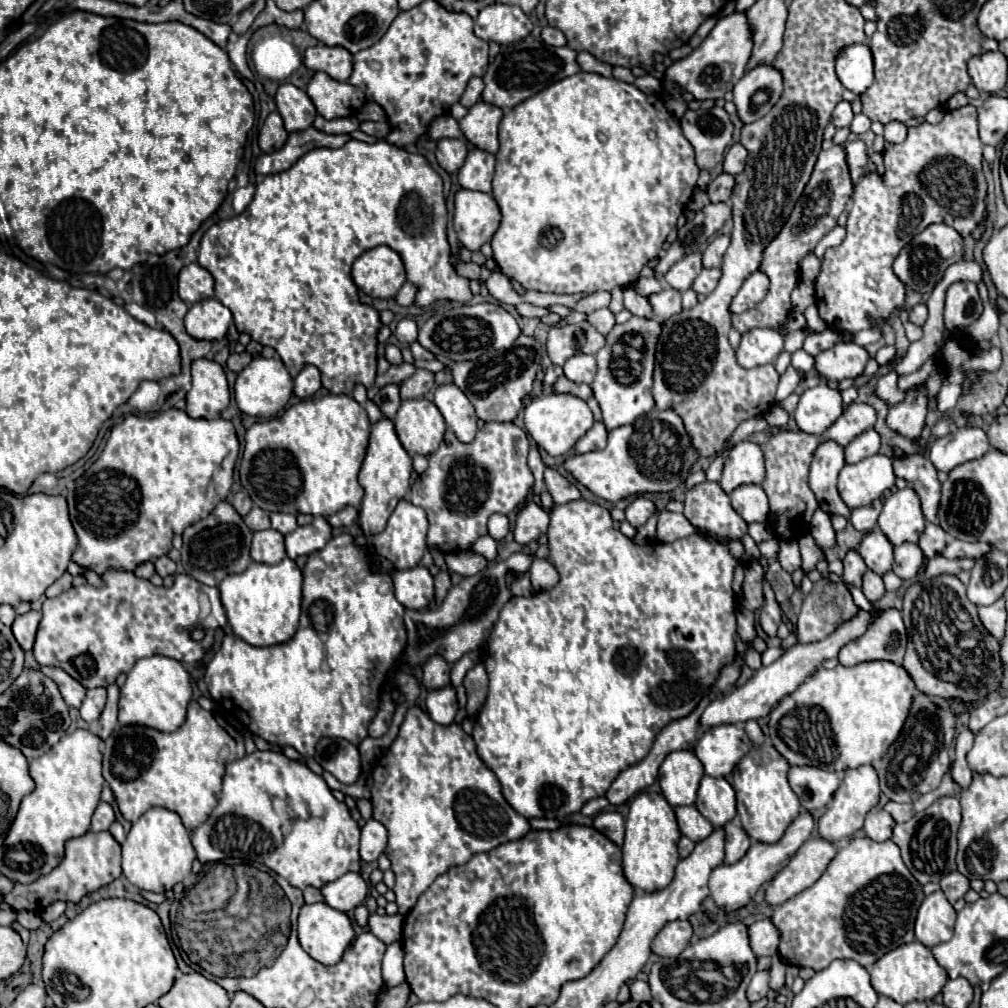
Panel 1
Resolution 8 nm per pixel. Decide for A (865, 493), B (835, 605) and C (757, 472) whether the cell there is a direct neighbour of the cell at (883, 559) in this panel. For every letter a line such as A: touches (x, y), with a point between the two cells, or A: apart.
A: apart
B: apart
C: apart

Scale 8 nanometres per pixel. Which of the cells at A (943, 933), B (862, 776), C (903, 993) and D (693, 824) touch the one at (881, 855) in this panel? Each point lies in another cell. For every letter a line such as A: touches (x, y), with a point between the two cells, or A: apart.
A: touches (915, 918)
B: touches (852, 836)
C: touches (892, 949)
D: apart

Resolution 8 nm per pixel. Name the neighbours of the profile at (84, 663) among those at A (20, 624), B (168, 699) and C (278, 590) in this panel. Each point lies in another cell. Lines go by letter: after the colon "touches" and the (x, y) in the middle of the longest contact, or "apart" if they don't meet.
A: touches (37, 629)
B: touches (161, 655)
C: touches (223, 607)

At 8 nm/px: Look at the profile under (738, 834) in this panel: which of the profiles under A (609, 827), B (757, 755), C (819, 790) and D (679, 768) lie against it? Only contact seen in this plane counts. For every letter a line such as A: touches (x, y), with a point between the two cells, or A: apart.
A: apart
B: touches (744, 829)
C: apart
D: apart

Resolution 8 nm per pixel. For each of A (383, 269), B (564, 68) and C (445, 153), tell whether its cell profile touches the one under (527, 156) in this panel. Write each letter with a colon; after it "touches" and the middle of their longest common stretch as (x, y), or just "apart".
A: apart
B: touches (542, 89)
C: apart

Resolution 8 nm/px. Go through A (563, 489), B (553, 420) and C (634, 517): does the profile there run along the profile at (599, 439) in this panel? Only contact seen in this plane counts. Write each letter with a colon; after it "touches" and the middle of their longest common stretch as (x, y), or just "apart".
A: apart
B: touches (581, 436)
C: apart

